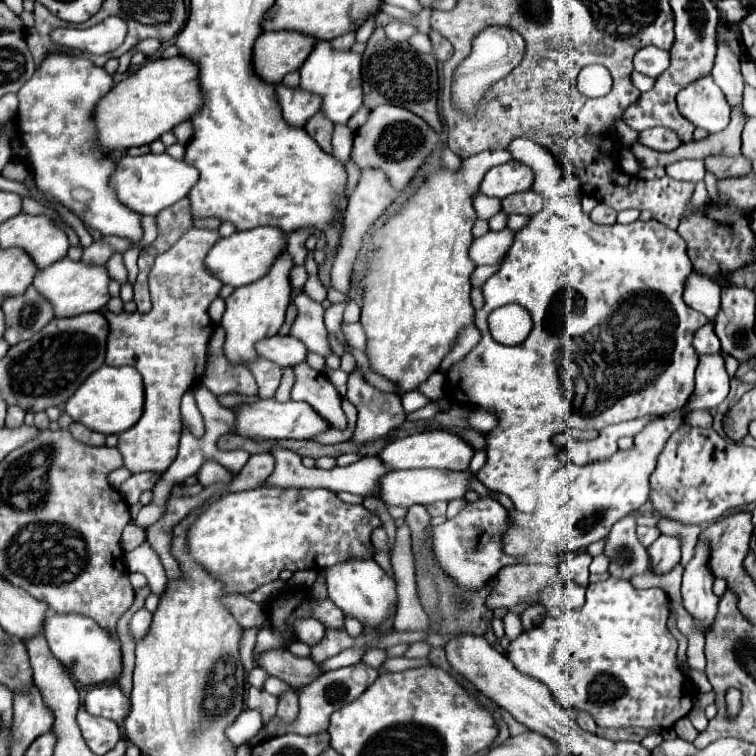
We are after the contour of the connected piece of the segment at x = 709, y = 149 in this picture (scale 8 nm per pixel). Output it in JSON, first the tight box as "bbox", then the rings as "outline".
{"bbox":[692,107,744,159],"outline":[[[734,107],[732,109],[732,121],[730,125],[714,135],[708,135],[702,141],[694,141],[692,143],[692,159],[704,159],[708,155],[738,155],[740,151],[740,135],[744,129],[744,111],[742,107]]]}

